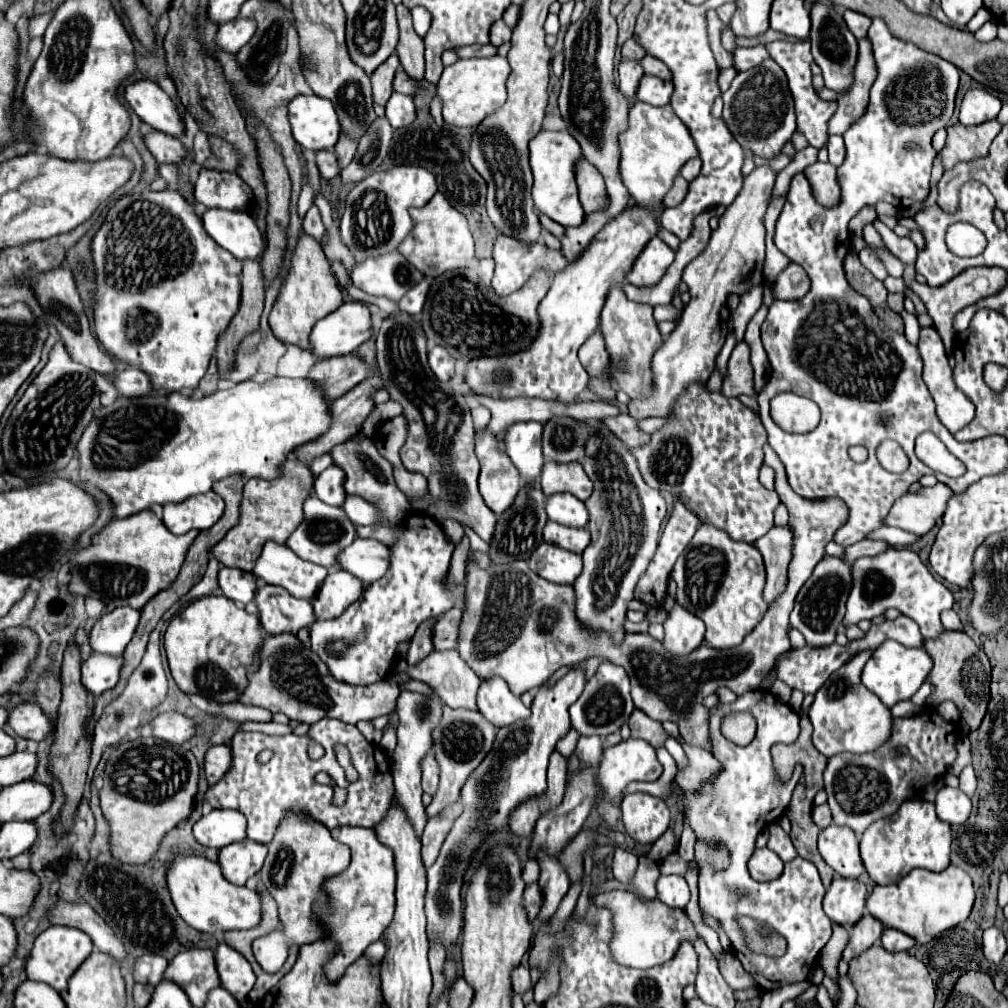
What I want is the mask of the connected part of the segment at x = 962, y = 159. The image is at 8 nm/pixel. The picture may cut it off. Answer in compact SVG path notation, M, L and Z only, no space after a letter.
M995 119L975 127L965 127L961 123L947 127L947 143L941 151L943 169L949 171L957 163L967 163L985 157L989 153L991 141L999 135L999 131L1001 125Z

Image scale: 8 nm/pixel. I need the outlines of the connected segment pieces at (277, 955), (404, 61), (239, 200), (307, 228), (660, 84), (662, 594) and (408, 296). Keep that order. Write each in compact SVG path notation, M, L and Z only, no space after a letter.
M293 811L285 815L285 819L277 827L273 841L269 843L269 853L261 869L263 885L277 901L281 921L279 929L253 941L255 959L263 971L277 973L283 967L287 953L293 945L301 947L323 937L323 927L313 919L311 905L323 899L321 891L323 879L331 877L333 873L341 873L347 865L349 847L335 841L331 837L331 831L323 823L319 823L317 819L309 819L305 815L297 815Z
M403 5L397 7L397 21L399 21L399 45L397 45L397 55L401 61L401 67L405 73L415 79L423 81L425 75L425 59L423 59L423 39L413 31L411 25L411 11Z
M201 169L195 181L195 199L207 209L245 209L251 201L251 193L237 173Z
M311 205L311 209L307 211L307 217L303 219L303 231L313 235L317 241L321 241L321 237L325 235L325 225L323 225L321 213L315 205Z
M643 75L637 87L637 99L649 105L667 105L673 93L673 85L653 75Z
M677 501L677 503L675 503L675 509L673 509L673 513L671 513L671 517L669 517L669 521L667 521L663 533L661 533L657 553L655 553L655 557L651 559L647 571L645 571L645 573L641 575L641 579L637 581L637 587L635 587L635 599L637 599L637 601L647 603L647 605L651 605L651 607L659 607L659 605L665 603L665 597L667 597L667 583L669 583L669 575L671 575L671 571L673 571L673 565L675 565L677 557L685 551L685 547L691 543L691 539L693 539L693 535L695 535L695 531L697 531L697 527L699 527L699 519L697 519L691 511L687 511L687 507L685 507L681 501Z
M423 277L413 289L409 289L405 293L405 297L399 301L399 309L401 311L409 311L409 315L417 315L423 309L429 285L431 285L431 281L427 277Z

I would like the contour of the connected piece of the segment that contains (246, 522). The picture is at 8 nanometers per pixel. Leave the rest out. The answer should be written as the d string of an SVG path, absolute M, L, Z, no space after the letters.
M289 457L281 465L277 479L271 481L249 479L243 487L239 523L231 531L227 531L227 535L217 545L209 549L209 555L213 555L225 567L251 571L257 557L261 555L265 541L273 539L275 543L285 543L289 535L297 529L299 521L303 519L303 501L307 499L311 487L313 487L313 475L309 467L299 463L295 457Z

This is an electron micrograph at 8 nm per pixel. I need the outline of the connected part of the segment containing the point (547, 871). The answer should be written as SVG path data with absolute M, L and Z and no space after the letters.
M557 857L549 859L549 863L541 867L539 887L543 891L543 907L539 911L539 919L551 919L569 891L569 877L559 865Z

